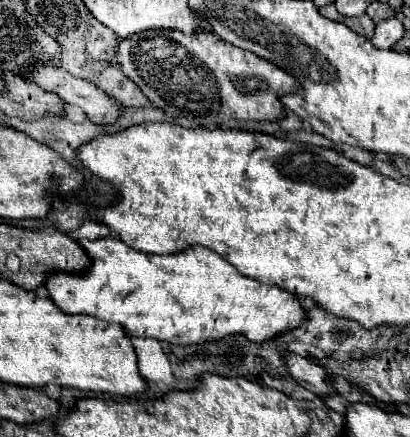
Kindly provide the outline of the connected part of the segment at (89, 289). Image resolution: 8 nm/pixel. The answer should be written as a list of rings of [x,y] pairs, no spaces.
[[[105,237],[97,241],[81,241],[83,249],[91,257],[91,269],[85,273],[55,273],[49,275],[45,287],[59,309],[71,315],[91,315],[107,323],[121,323],[133,337],[155,337],[159,341],[191,345],[205,341],[219,341],[227,335],[243,335],[253,343],[263,343],[285,331],[297,329],[305,319],[307,311],[299,299],[285,289],[261,283],[245,277],[229,261],[207,247],[189,247],[175,255],[149,255],[131,249],[121,239]]]

